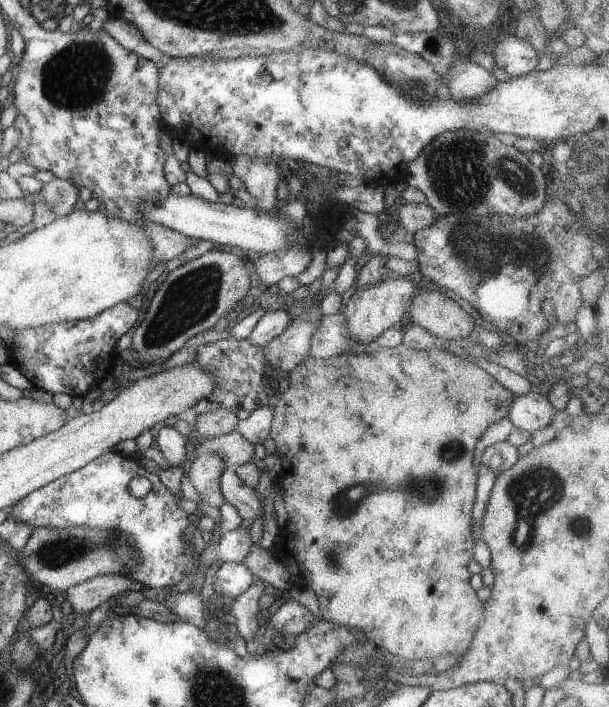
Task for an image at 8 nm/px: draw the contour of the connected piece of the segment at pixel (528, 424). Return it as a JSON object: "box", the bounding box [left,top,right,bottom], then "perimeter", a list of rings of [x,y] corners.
{"box":[508,390,557,434],"perimeter":[[[532,390],[528,394],[514,398],[508,409],[508,418],[514,428],[530,434],[548,426],[557,410],[550,404],[546,395]]]}

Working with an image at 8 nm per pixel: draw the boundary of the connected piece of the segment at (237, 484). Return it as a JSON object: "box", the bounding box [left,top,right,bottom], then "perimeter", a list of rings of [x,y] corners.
{"box":[221,466,263,528],"perimeter":[[[229,466],[221,476],[221,490],[225,502],[239,511],[242,523],[251,528],[256,518],[263,517],[263,506],[256,491],[246,486],[242,479],[235,473],[233,467]]]}

